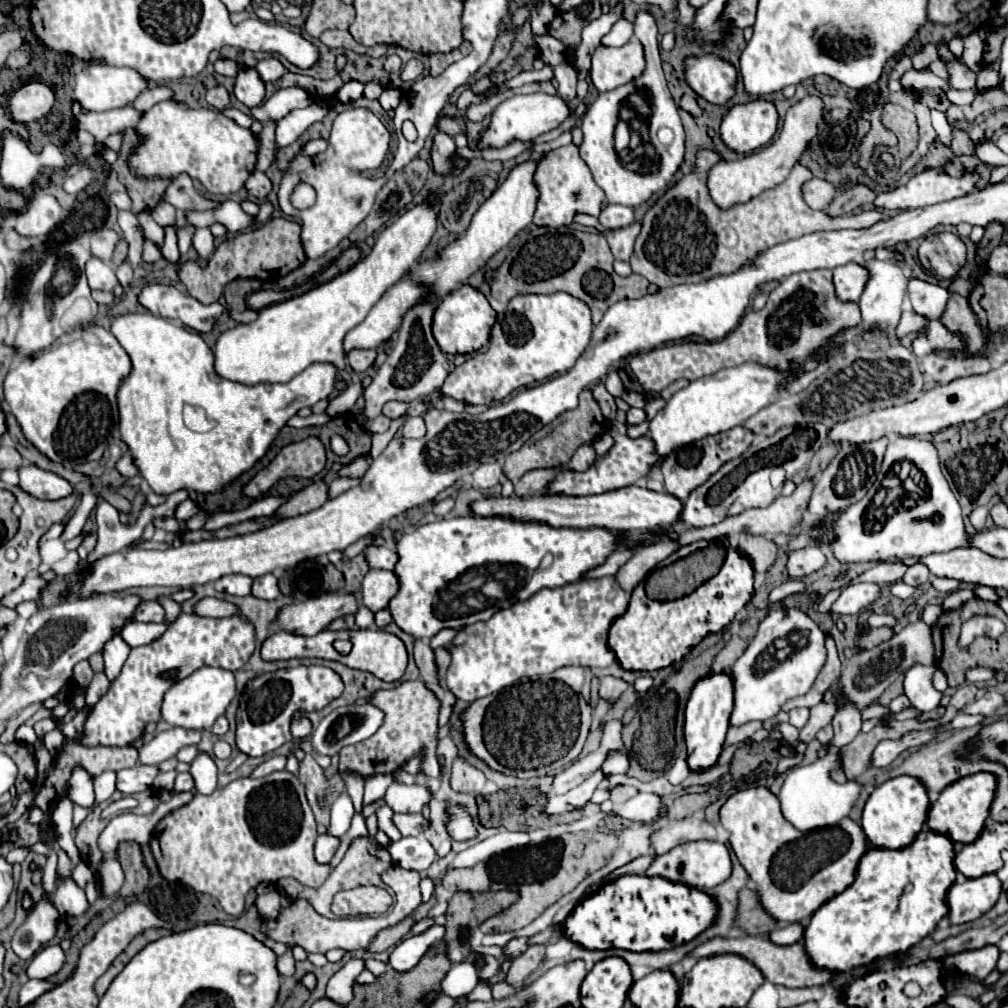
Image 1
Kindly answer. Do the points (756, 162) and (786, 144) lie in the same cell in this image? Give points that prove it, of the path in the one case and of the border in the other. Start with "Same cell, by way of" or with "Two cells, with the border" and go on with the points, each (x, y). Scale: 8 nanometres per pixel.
Same cell, by way of (773, 160)

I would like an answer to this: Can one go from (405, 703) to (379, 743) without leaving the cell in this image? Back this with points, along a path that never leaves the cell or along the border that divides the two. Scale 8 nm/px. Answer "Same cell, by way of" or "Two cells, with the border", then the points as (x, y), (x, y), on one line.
Same cell, by way of (382, 733)

